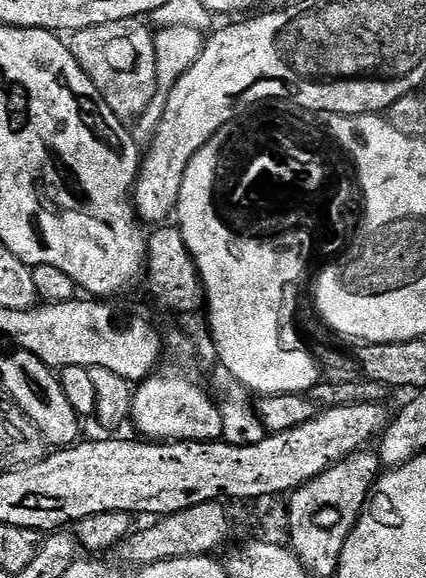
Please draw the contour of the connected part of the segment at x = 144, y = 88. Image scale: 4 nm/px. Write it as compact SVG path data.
M137 18L112 21L110 24L82 28L70 38L72 55L76 57L86 76L94 80L95 87L102 92L111 111L125 124L135 121L157 92L154 87L157 56L152 56L155 37L153 31L148 30L149 25L143 22L145 21Z

